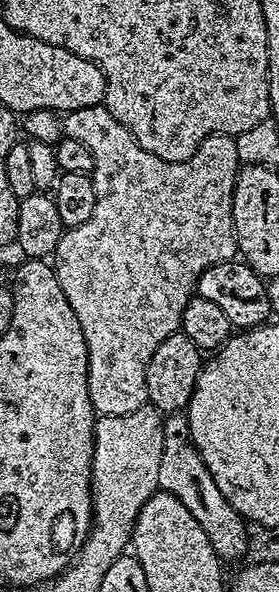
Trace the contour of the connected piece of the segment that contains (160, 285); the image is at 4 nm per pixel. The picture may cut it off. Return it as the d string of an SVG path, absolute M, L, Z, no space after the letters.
M104 104L68 111L60 119L60 124L64 137L79 140L79 144L83 144L91 152L91 160L93 161L91 177L95 184L95 209L91 211L91 220L87 220L87 224L70 226L62 233L57 251L51 256L51 265L57 273L59 288L63 288L63 296L67 296L67 304L71 304L71 312L75 312L75 320L79 320L79 328L83 328L83 340L87 344L87 356L89 357L87 388L94 415L127 416L127 412L135 412L135 408L143 408L148 403L147 364L151 360L151 356L155 356L155 348L159 348L159 344L163 344L163 340L167 340L167 336L180 331L183 308L187 308L187 304L195 296L197 281L201 273L215 264L232 262L238 257L237 237L233 223L233 189L237 183L242 160L237 151L236 137L228 134L207 136L197 145L194 154L182 162L159 160L159 156L147 152L133 139L131 132L127 132L127 128L123 128L123 124L119 124L119 120L115 120L115 116L111 116L111 112Z

